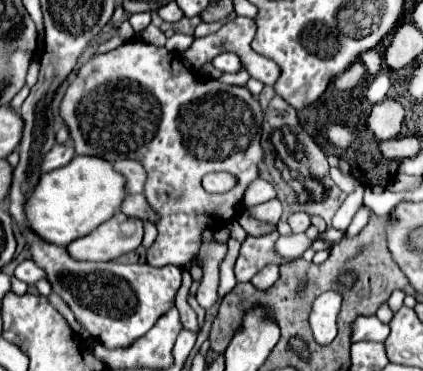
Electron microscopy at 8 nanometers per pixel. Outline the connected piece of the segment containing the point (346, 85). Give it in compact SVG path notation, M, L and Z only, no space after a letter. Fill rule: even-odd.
M354 62L343 72L341 76L335 78L335 88L337 90L353 90L362 80L366 70L361 62Z

